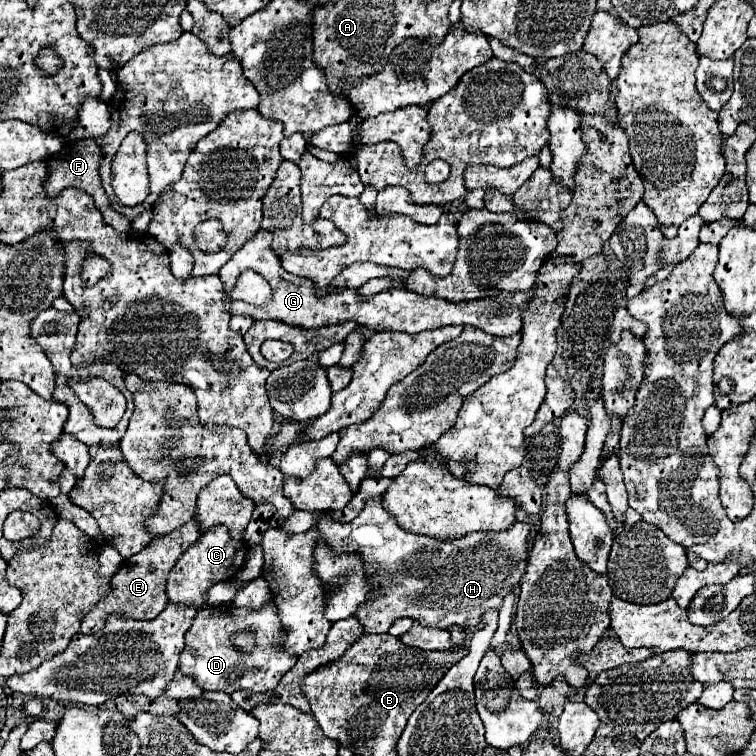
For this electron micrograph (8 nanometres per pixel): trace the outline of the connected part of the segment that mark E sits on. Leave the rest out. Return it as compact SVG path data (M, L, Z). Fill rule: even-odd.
M191 521L191 523L183 525L179 531L173 531L169 535L163 535L163 537L151 541L141 553L123 561L121 569L113 577L113 583L115 583L113 593L109 593L99 605L95 605L89 613L83 615L81 633L87 633L87 635L97 633L103 627L107 615L111 615L111 613L129 615L131 619L147 619L147 621L155 619L169 603L167 593L165 593L167 575L175 567L179 557L187 551L187 547L191 547L191 543L195 543L195 539L199 539L199 529L197 529L197 523Z

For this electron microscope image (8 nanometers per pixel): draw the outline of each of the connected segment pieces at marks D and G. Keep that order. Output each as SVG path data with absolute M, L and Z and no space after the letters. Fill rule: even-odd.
M271 599L259 609L259 611L247 611L241 607L235 607L233 603L217 605L217 607L203 607L197 611L197 617L193 619L193 625L185 633L185 649L181 651L181 671L185 675L193 675L195 683L203 691L223 691L223 693L235 693L235 691L255 691L265 693L277 687L279 679L297 663L295 655L287 655L281 651L279 643L283 643L283 625L279 625L279 615L275 611L275 603ZM238 632L253 632L255 634L255 651L253 655L243 655L243 651L235 651L231 647L231 635Z
M259 231L251 241L247 241L243 245L243 249L239 253L235 253L231 257L231 261L219 271L219 277L223 279L225 287L229 289L235 285L239 273L245 269L259 271L269 281L269 285L273 289L273 297L269 303L259 305L259 307L247 305L243 301L233 301L231 311L235 315L249 315L257 321L259 319L275 319L275 321L283 321L287 325L295 325L295 327L303 327L303 329L319 329L319 327L337 325L343 321L355 321L357 325L371 329L371 331L403 331L403 333L413 335L419 331L447 327L447 325L471 325L471 327L477 327L493 337L507 337L507 335L521 331L521 325L523 325L521 313L527 307L529 299L533 297L533 291L519 291L519 293L503 291L497 299L479 299L479 301L471 301L471 303L447 303L445 299L415 295L413 291L407 291L403 287L401 289L399 287L387 289L387 291L371 297L371 301L361 299L351 289L339 289L327 297L317 297L315 287L309 279L295 277L295 275L283 271L279 257L271 249L271 233L269 231Z

